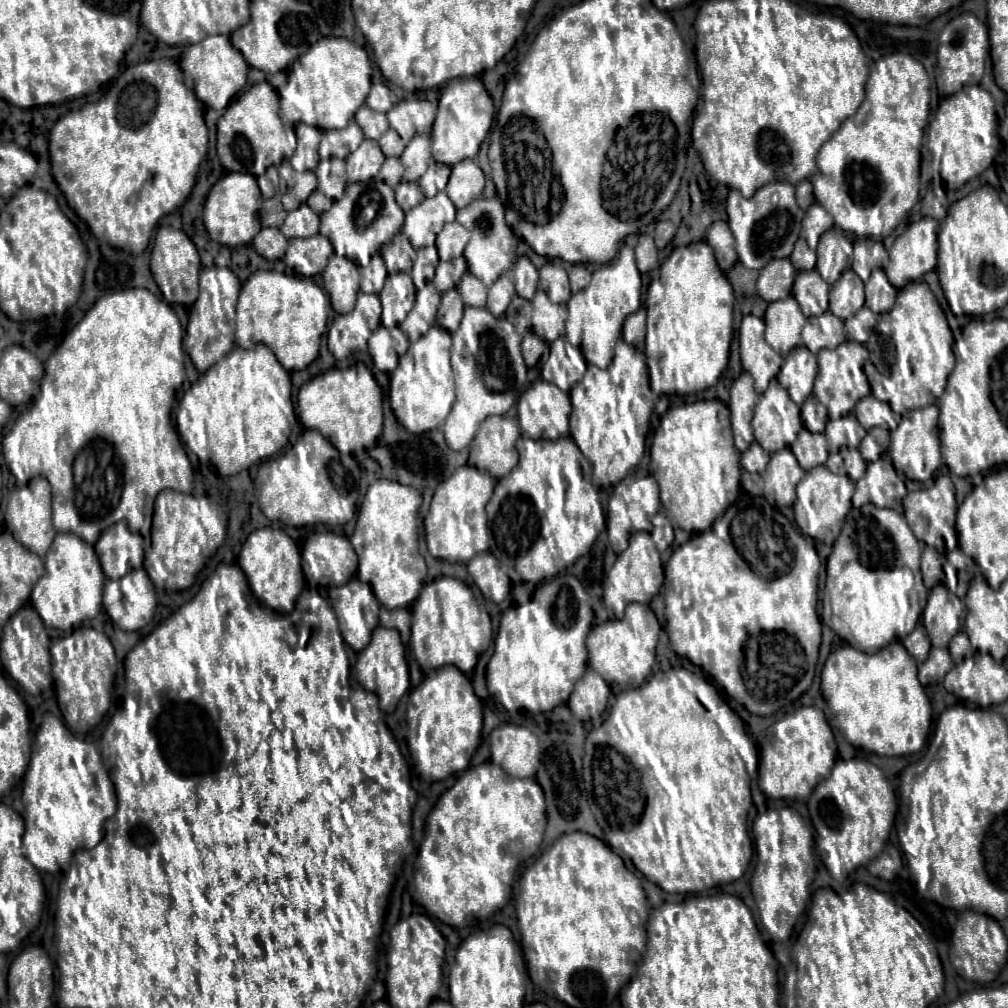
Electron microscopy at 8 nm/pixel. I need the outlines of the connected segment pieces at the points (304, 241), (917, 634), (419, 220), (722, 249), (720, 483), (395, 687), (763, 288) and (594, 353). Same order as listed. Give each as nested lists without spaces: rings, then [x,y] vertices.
[[[315,234],[311,238],[291,238],[285,264],[297,274],[315,276],[325,270],[331,254],[333,246],[329,238],[323,238],[323,234]]]
[[[917,624],[917,628],[903,640],[903,646],[917,660],[917,664],[921,664],[927,658],[929,650],[931,650],[931,642],[929,642],[929,638],[925,634],[923,624]]]
[[[439,192],[433,198],[425,198],[419,206],[411,208],[405,214],[405,224],[401,232],[415,248],[433,246],[435,236],[443,230],[443,224],[453,222],[455,214],[457,210],[449,196],[445,192]]]
[[[719,220],[713,222],[707,228],[707,236],[705,236],[707,244],[713,248],[717,264],[721,270],[729,270],[735,262],[737,262],[737,254],[735,254],[735,238],[727,226],[727,222]]]
[[[718,399],[671,406],[655,430],[649,471],[661,488],[661,504],[671,524],[687,532],[709,530],[740,493],[739,450],[733,446],[727,406]]]
[[[377,626],[373,630],[369,646],[359,652],[359,658],[357,658],[357,664],[355,664],[355,676],[357,676],[357,682],[365,690],[377,694],[379,708],[383,712],[395,710],[401,696],[408,693],[411,688],[405,648],[397,630],[389,630],[389,628],[383,628],[383,626]]]
[[[787,258],[769,262],[761,272],[757,280],[757,294],[765,302],[775,302],[781,298],[787,298],[791,294],[791,286],[795,280],[795,268]]]
[[[621,246],[617,258],[593,272],[593,280],[587,288],[579,290],[577,294],[571,296],[567,302],[567,326],[583,326],[583,336],[581,336],[581,350],[579,348],[565,347],[565,354],[569,356],[571,364],[577,368],[577,372],[585,374],[587,362],[607,368],[613,358],[613,346],[617,338],[621,336],[621,326],[623,320],[637,312],[641,306],[641,274],[635,266],[635,254],[633,248]]]

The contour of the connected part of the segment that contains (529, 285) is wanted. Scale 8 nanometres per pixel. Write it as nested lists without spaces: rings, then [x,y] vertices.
[[[521,256],[517,260],[517,264],[511,270],[511,276],[513,276],[513,282],[515,282],[517,294],[531,300],[535,296],[535,290],[537,290],[539,272],[537,272],[537,268],[531,264],[531,260],[527,256]]]

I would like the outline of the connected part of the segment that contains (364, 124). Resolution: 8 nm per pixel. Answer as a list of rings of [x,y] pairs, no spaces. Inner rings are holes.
[[[361,106],[361,108],[357,110],[355,120],[357,120],[357,124],[363,128],[365,138],[371,138],[371,140],[379,140],[379,138],[389,130],[387,114],[375,112],[375,110],[367,108],[367,106]]]

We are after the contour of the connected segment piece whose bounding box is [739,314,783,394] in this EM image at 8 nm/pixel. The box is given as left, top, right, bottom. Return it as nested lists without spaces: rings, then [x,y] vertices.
[[[747,314],[743,316],[739,328],[739,352],[743,370],[749,372],[755,380],[755,390],[763,394],[769,386],[769,380],[777,376],[783,358],[767,346],[763,338],[763,320],[759,316]]]

